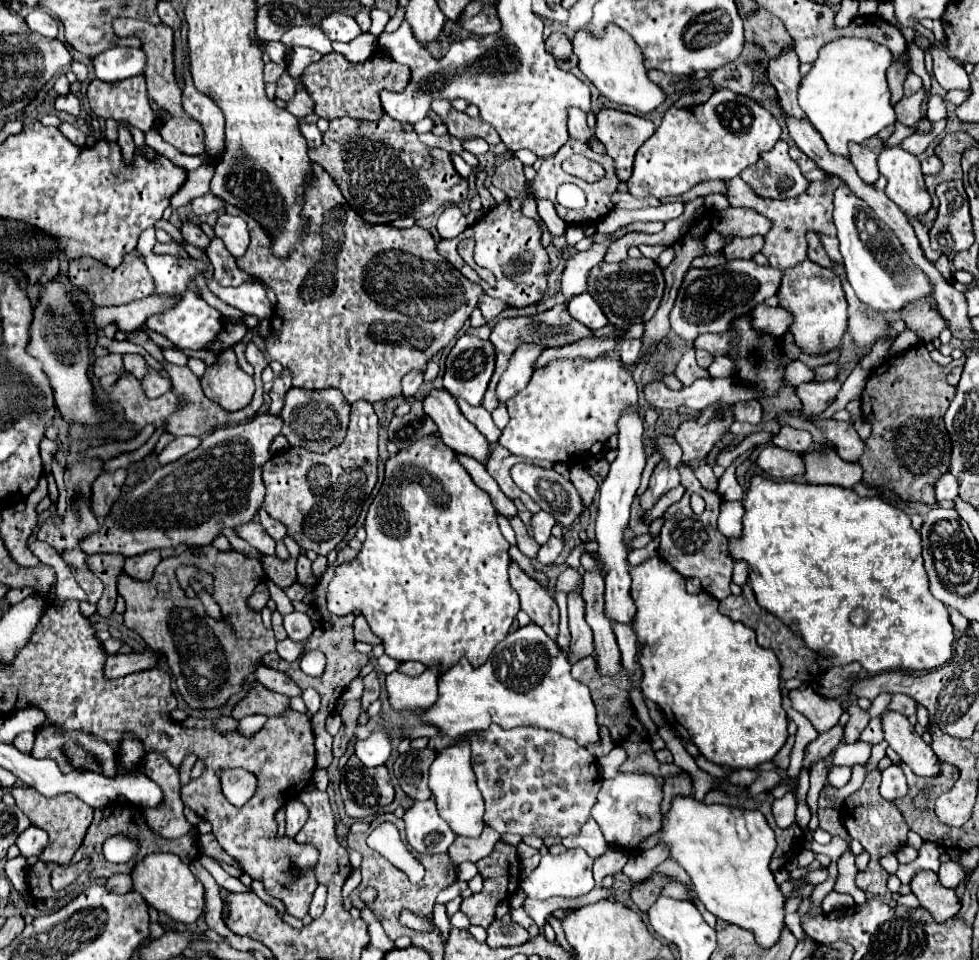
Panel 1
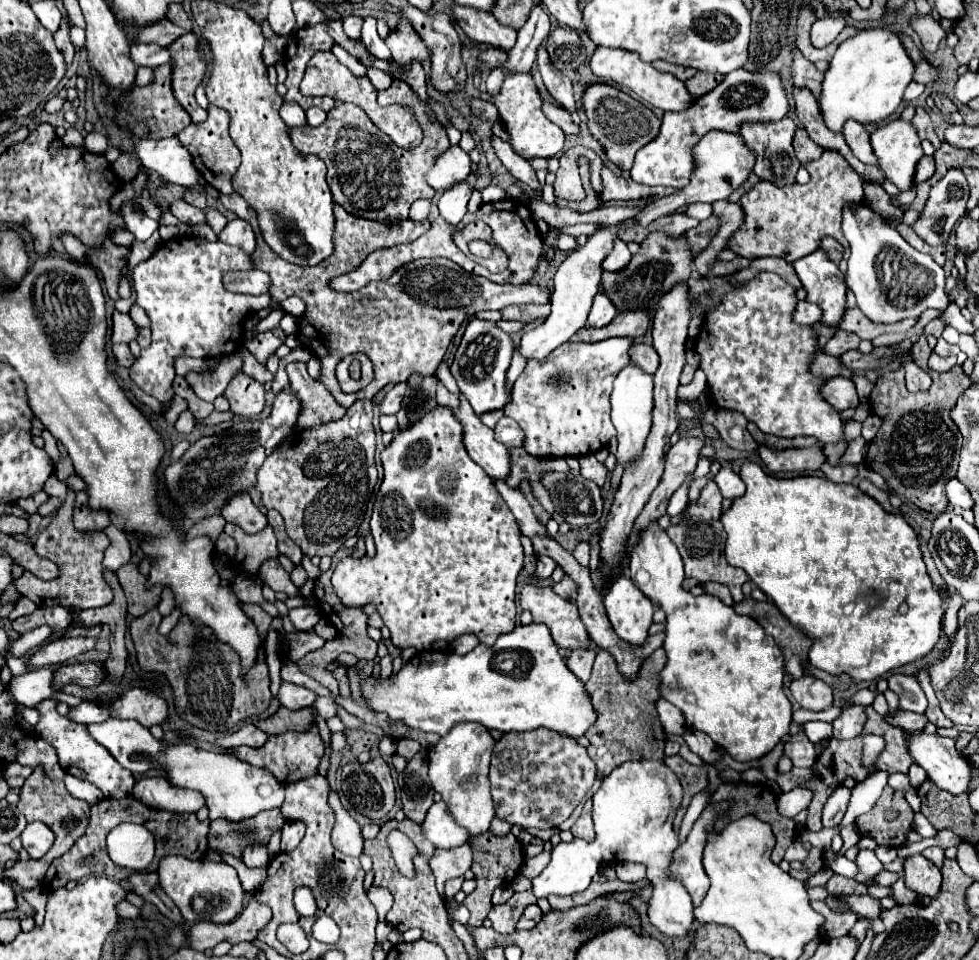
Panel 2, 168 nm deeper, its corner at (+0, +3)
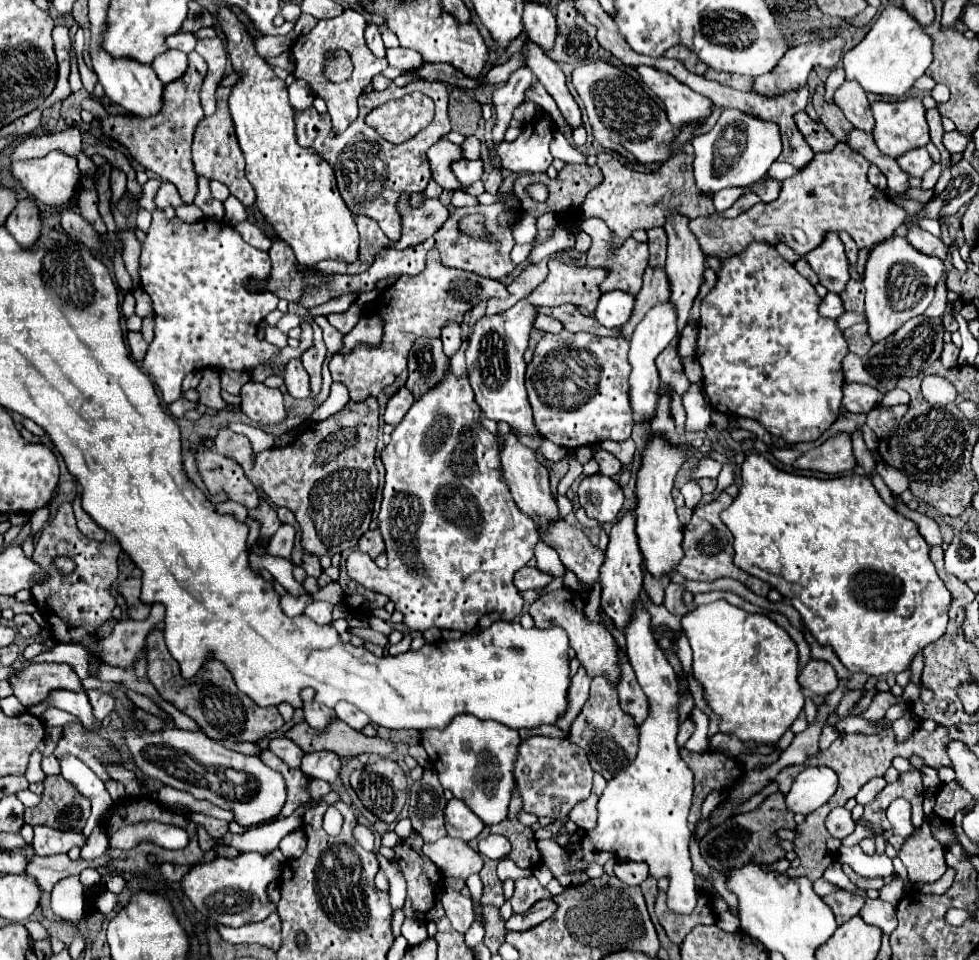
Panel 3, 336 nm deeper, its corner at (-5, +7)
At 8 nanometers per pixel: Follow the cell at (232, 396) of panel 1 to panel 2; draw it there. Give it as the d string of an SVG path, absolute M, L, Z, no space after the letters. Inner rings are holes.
M239 373L231 379L225 397L231 403L231 411L241 417L257 417L265 409L263 385L245 373Z

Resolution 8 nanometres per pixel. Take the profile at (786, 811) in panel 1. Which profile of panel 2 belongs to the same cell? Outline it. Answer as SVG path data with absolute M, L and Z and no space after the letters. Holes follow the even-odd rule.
M795 787L789 793L783 793L777 801L777 809L783 817L795 817L799 811L807 809L813 799L813 791L805 787Z

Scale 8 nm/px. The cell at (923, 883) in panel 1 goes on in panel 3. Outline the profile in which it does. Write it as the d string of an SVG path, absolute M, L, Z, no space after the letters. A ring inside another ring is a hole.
M922 823L920 831L906 839L900 849L900 859L912 883L934 883L946 871L944 847L932 837L928 823Z

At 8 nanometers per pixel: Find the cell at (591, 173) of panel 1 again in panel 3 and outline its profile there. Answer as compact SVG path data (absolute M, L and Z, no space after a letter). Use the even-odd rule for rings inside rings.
M566 165L560 173L558 173L558 177L556 179L550 179L546 173L526 173L526 175L520 175L516 181L514 181L514 193L516 193L516 197L522 201L522 211L526 211L526 213L530 213L530 211L556 211L560 217L564 217L564 219L568 219L568 217L572 217L576 211L578 211L578 207L582 205L582 201L584 201L584 197L586 197L586 193L590 191L590 189L594 189L594 187L598 187L602 183L602 171L596 167L596 165ZM534 183L542 183L542 185L546 185L548 187L548 199L544 201L544 203L538 203L538 201L534 201L530 195L528 195L528 187L530 185L534 185Z

